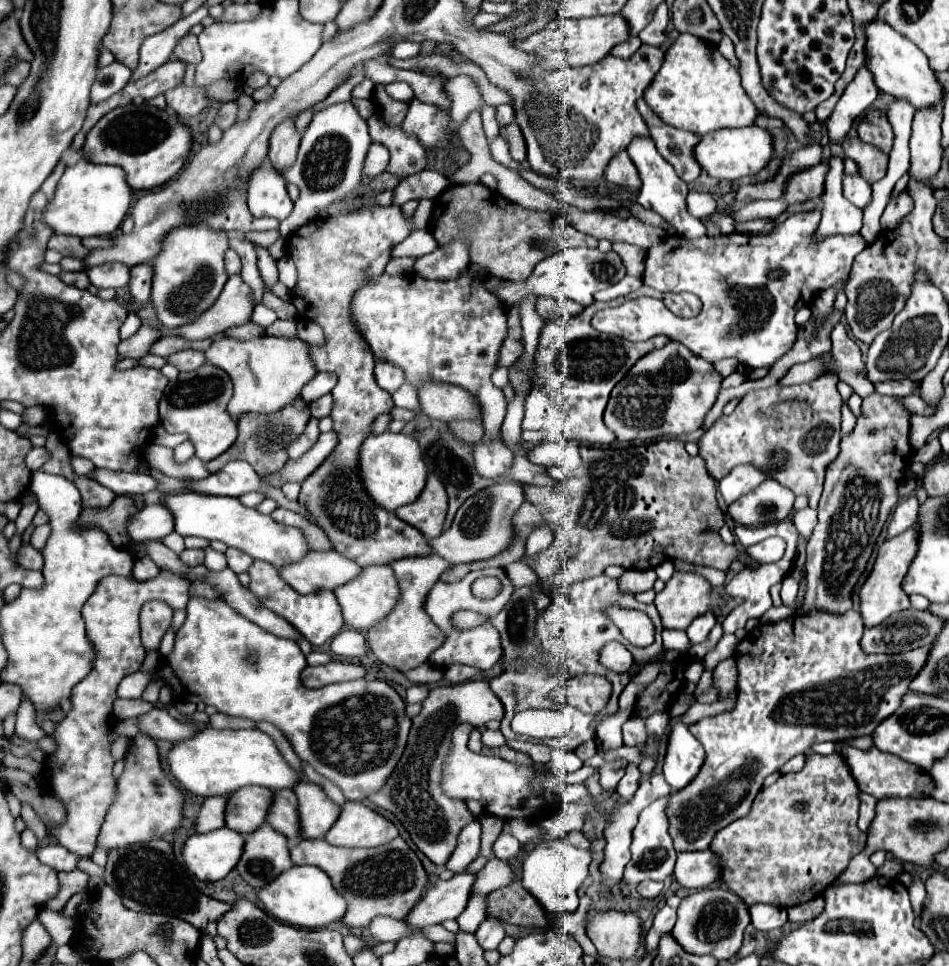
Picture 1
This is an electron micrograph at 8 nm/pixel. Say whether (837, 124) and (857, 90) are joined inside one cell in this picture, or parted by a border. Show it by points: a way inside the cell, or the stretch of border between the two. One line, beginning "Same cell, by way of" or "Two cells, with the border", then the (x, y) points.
Same cell, by way of (848, 107)

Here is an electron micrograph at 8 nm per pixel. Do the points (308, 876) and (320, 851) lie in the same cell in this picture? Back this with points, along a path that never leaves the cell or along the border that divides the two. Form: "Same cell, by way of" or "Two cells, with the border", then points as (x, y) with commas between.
Two cells, with the border (294, 865), (319, 867), (330, 877), (333, 886), (348, 902), (348, 908), (343, 920)

